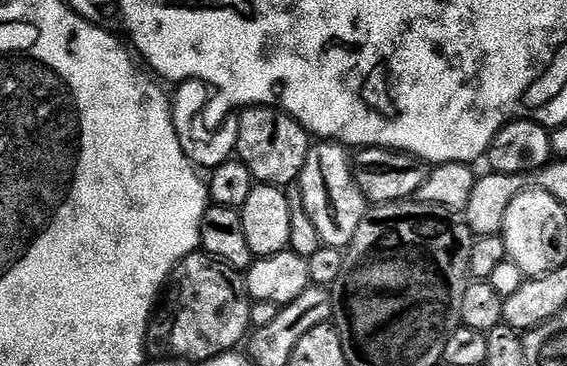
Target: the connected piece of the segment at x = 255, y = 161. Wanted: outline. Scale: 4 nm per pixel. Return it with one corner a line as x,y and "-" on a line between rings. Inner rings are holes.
260,104
246,105
244,110
247,117
257,119
254,122
245,122
242,126
238,125
236,127
235,154
240,161
244,162
250,175
258,183
276,183
281,180
277,178
287,177
293,169
296,171
306,161
311,149
311,138
293,117
280,108
274,109
273,106

